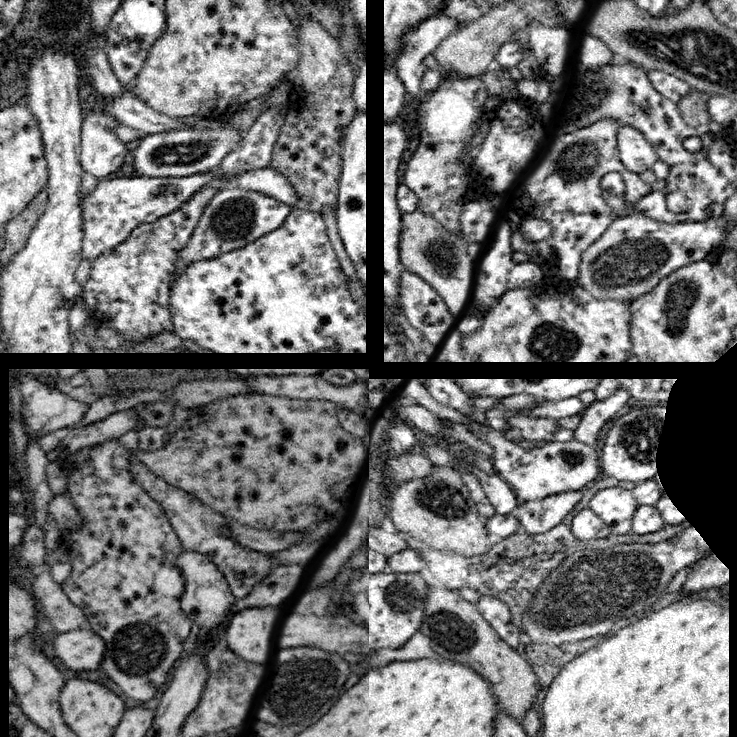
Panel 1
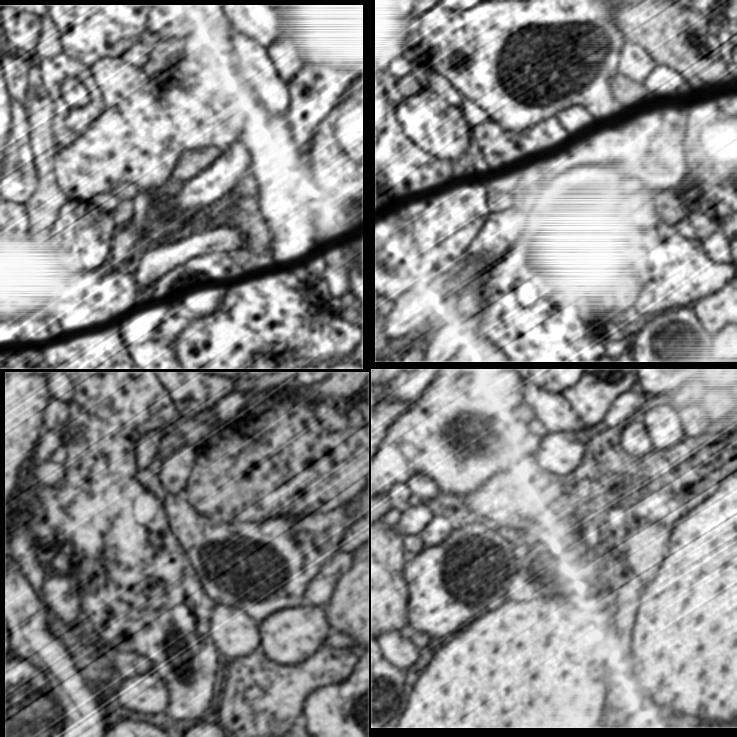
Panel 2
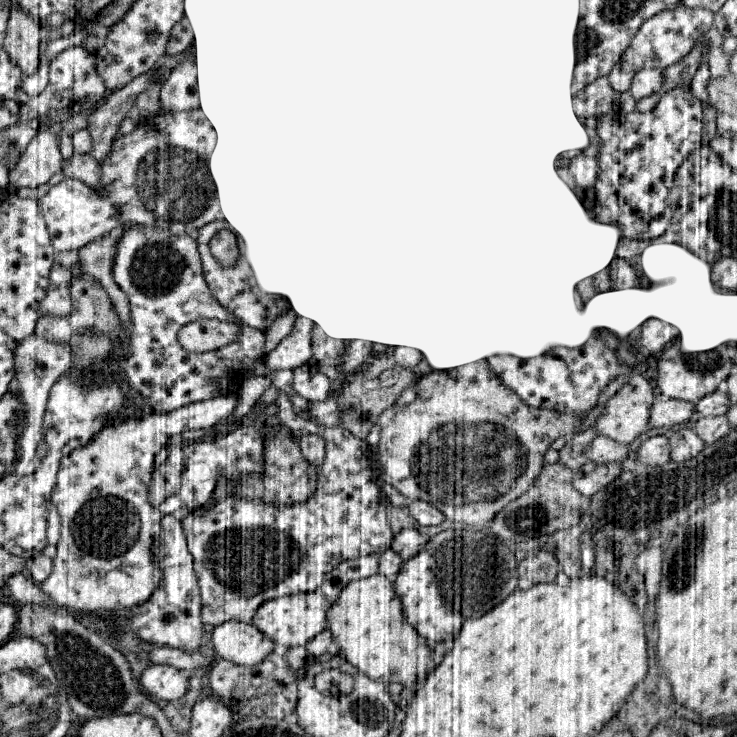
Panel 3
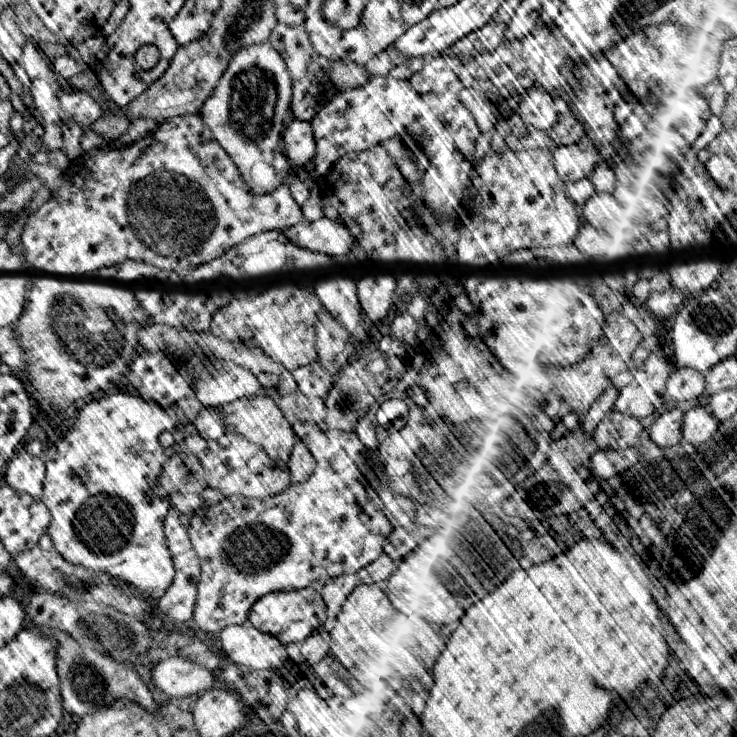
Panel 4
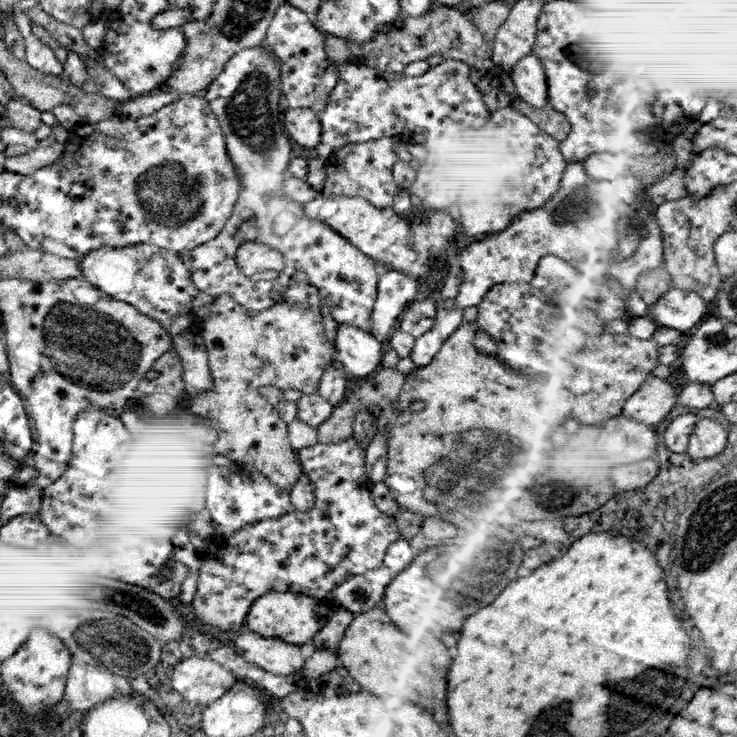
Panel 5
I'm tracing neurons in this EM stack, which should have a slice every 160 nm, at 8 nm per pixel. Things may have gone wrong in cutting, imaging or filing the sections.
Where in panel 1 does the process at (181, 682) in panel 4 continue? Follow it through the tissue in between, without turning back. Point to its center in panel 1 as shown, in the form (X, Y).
(83, 650)

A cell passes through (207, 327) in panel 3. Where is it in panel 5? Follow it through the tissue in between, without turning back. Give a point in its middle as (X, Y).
(286, 348)

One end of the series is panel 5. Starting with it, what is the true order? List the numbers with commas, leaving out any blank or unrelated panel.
5, 4, 3, 2, 1

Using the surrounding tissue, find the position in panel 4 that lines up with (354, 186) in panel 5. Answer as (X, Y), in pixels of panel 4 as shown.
(354, 209)

